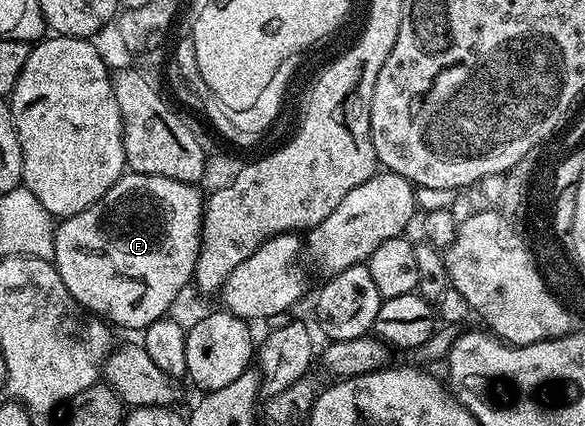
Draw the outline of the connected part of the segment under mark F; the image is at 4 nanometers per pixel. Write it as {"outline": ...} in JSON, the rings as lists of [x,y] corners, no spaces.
{"outline":[[[126,171],[101,196],[100,201],[96,201],[95,204],[83,211],[79,211],[73,217],[64,218],[56,226],[57,234],[55,235],[52,262],[57,266],[57,271],[62,276],[67,291],[78,300],[78,303],[83,308],[102,319],[108,319],[114,326],[122,325],[125,329],[144,331],[151,323],[161,320],[162,317],[170,312],[169,308],[176,303],[177,296],[184,291],[185,284],[190,284],[193,281],[193,272],[197,266],[197,256],[199,255],[199,247],[201,246],[201,217],[205,213],[203,193],[200,193],[197,188],[196,184],[180,181],[179,179],[167,179],[163,175],[147,175],[146,173]]]}

